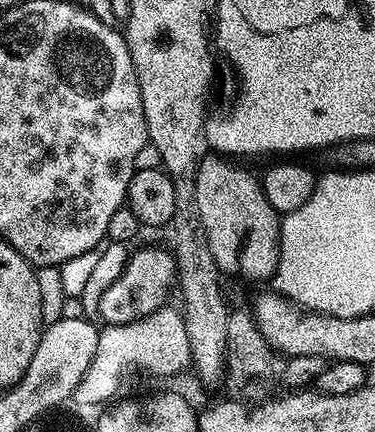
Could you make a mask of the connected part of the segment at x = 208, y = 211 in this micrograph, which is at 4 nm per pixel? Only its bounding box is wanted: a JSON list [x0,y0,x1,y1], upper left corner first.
[196,153,280,279]

